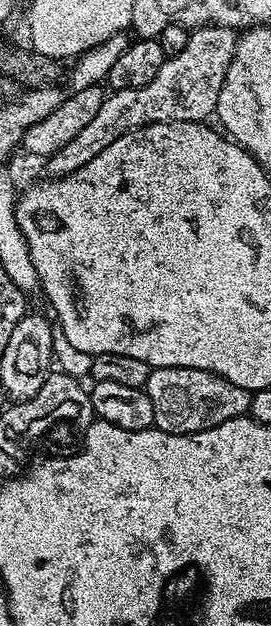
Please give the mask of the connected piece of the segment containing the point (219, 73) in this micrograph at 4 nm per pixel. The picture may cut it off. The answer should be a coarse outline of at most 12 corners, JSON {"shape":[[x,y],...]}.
{"shape":[[198,27],[145,87],[112,91],[48,175],[69,175],[147,123],[198,123],[218,105],[231,27]]}

